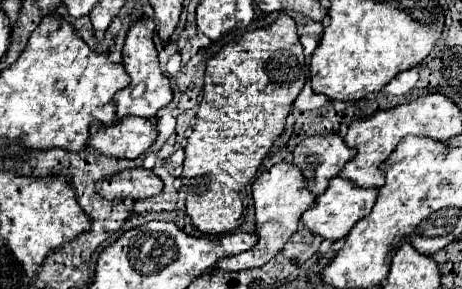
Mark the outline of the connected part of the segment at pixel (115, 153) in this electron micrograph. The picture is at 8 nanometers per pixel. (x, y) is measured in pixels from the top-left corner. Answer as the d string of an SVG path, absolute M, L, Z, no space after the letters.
M126 118L126 122L116 122L108 128L94 124L88 146L104 156L134 160L154 144L156 136L158 130L150 120Z

